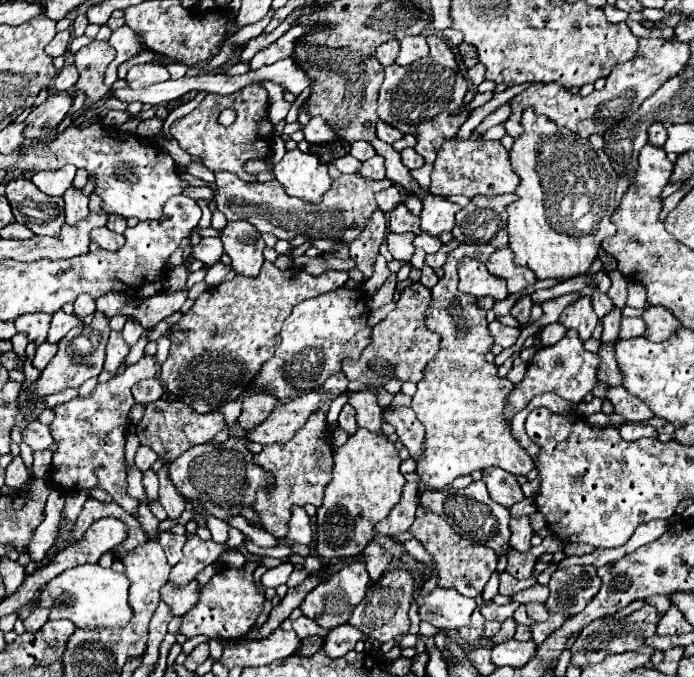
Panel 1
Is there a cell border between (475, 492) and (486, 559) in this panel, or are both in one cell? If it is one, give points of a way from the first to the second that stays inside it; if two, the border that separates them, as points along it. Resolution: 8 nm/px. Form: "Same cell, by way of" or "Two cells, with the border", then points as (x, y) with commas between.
Two cells, with the border (419, 506), (427, 509), (429, 512), (441, 515), (460, 537), (464, 537), (464, 539), (475, 544), (487, 545), (496, 551), (497, 556), (499, 556)

